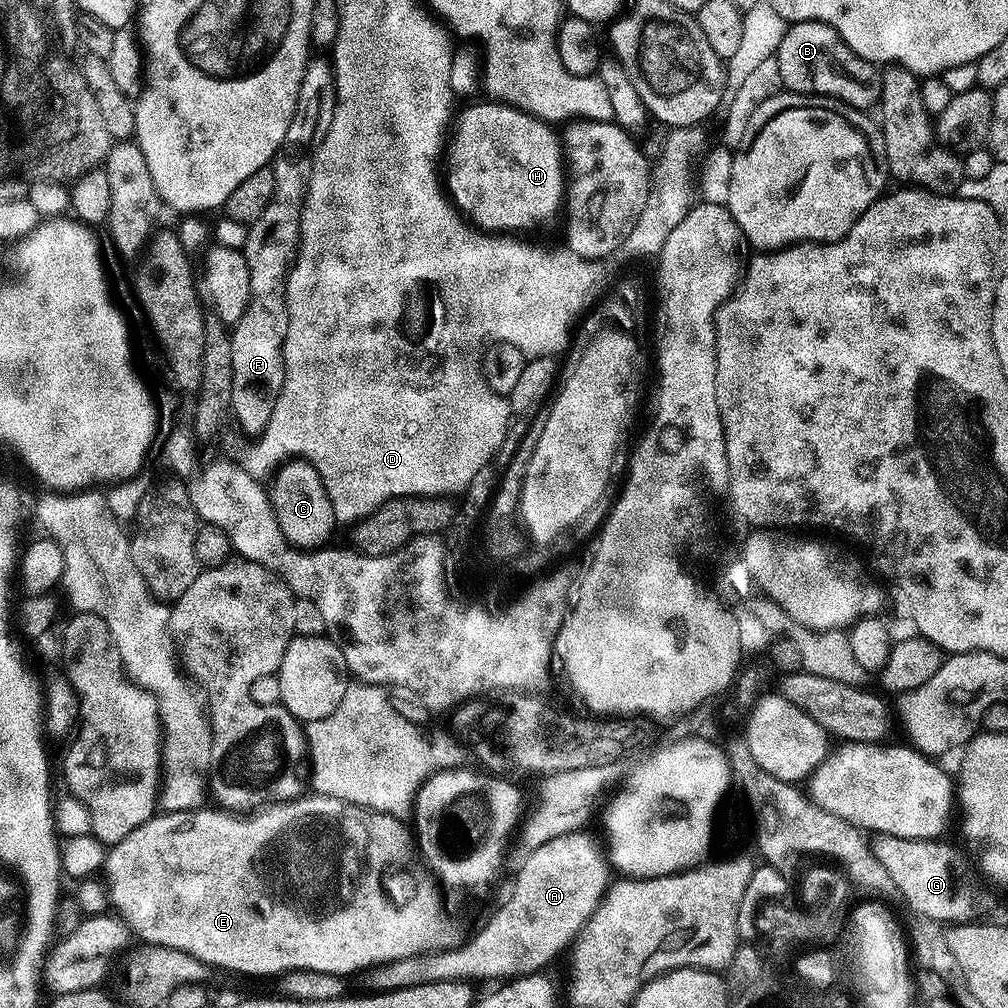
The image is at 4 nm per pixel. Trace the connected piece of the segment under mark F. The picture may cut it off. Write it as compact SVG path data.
M309 59L302 74L302 86L298 86L294 118L290 118L284 144L270 165L274 174L274 194L270 197L270 206L262 210L262 218L247 225L248 237L242 251L250 270L250 296L242 318L235 321L230 332L234 362L231 415L234 420L236 416L237 422L251 434L259 434L266 426L282 390L284 339L288 325L284 287L288 281L288 269L300 248L300 219L310 182L312 154L322 138L326 138L326 130L330 130L335 105L336 74L331 63L327 59Z

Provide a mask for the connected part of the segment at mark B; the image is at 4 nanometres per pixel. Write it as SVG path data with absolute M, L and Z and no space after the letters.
M801 20L793 23L782 38L775 57L778 70L781 71L783 87L789 92L799 92L805 96L829 96L850 105L851 108L861 110L871 109L871 104L875 105L879 101L881 69L872 61L854 54L854 50L846 46L846 42L829 24L817 20Z

